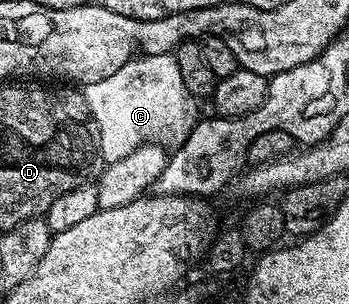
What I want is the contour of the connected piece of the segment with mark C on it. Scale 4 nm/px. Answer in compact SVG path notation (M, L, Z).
M166 53L129 59L114 75L83 86L82 92L96 121L100 156L108 163L125 159L141 145L158 144L173 151L190 135L198 120L192 106L194 98L182 83L176 58Z

